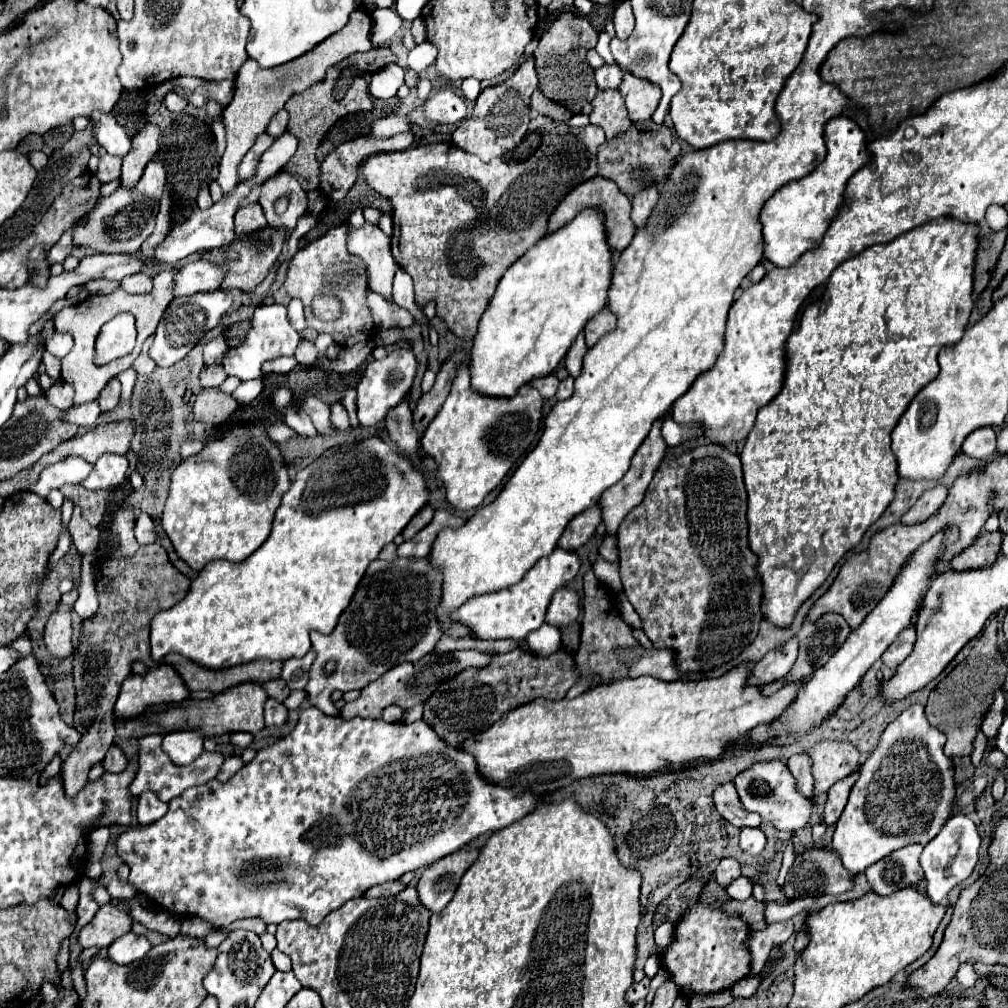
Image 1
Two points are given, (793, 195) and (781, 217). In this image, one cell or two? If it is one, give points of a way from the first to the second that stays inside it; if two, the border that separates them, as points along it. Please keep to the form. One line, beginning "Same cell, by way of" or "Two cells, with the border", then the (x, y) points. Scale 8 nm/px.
Same cell, by way of (792, 208)

